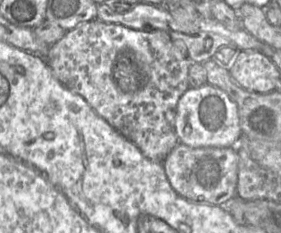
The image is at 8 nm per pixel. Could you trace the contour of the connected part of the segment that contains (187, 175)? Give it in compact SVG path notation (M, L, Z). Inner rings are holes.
M179 143L165 158L163 166L171 187L181 197L196 204L225 206L237 197L238 161L236 146L191 148Z

